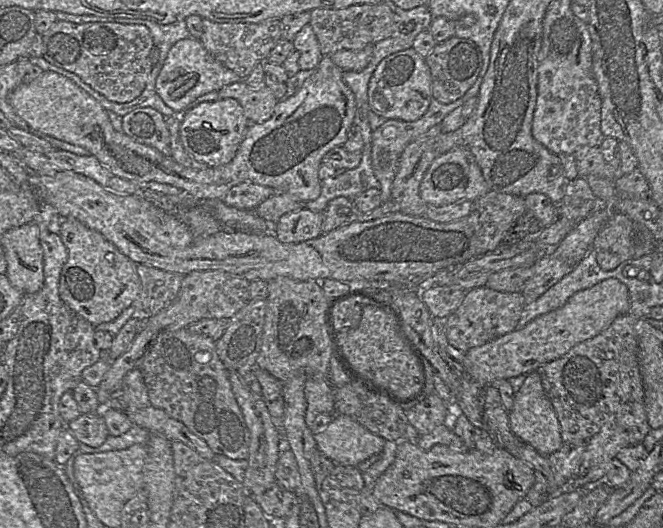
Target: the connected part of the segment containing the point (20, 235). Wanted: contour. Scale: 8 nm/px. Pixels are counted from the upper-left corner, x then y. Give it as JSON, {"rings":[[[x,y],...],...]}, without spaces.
{"rings":[[[34,223],[7,230],[1,237],[1,250],[7,268],[9,282],[23,294],[41,289],[44,281],[43,250],[39,229]]]}

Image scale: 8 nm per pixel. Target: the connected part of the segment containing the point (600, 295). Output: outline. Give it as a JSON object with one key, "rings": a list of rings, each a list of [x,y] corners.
{"rings":[[[616,278],[603,280],[572,295],[560,308],[540,315],[521,329],[499,336],[464,353],[464,370],[481,385],[529,374],[566,354],[573,346],[605,330],[615,318],[628,313],[628,287]]]}

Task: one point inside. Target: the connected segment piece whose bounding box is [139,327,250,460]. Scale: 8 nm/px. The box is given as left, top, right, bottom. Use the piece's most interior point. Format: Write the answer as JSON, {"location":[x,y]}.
{"location":[185,377]}

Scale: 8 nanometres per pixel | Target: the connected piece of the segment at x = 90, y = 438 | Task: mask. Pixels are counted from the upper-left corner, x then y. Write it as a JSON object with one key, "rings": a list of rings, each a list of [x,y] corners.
{"rings":[[[81,414],[66,427],[81,444],[94,448],[101,446],[110,436],[101,414]]]}

